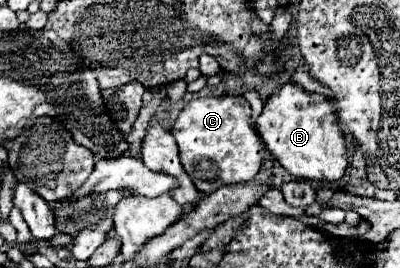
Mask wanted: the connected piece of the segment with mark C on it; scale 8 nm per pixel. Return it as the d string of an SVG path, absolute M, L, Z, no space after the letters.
M205 96L191 100L173 124L173 136L179 146L179 158L199 192L211 194L219 186L249 182L257 176L265 158L265 144L261 142L253 122L251 108L243 96Z

